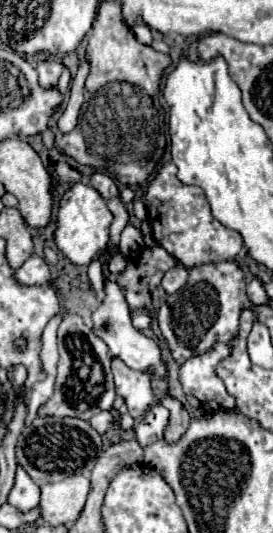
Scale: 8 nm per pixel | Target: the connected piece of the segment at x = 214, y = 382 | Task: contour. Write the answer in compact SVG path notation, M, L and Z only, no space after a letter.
M232 340L214 344L208 352L188 358L180 368L180 384L186 394L186 400L192 408L198 410L228 410L236 402L226 392L224 382L216 374L218 362L232 354Z

